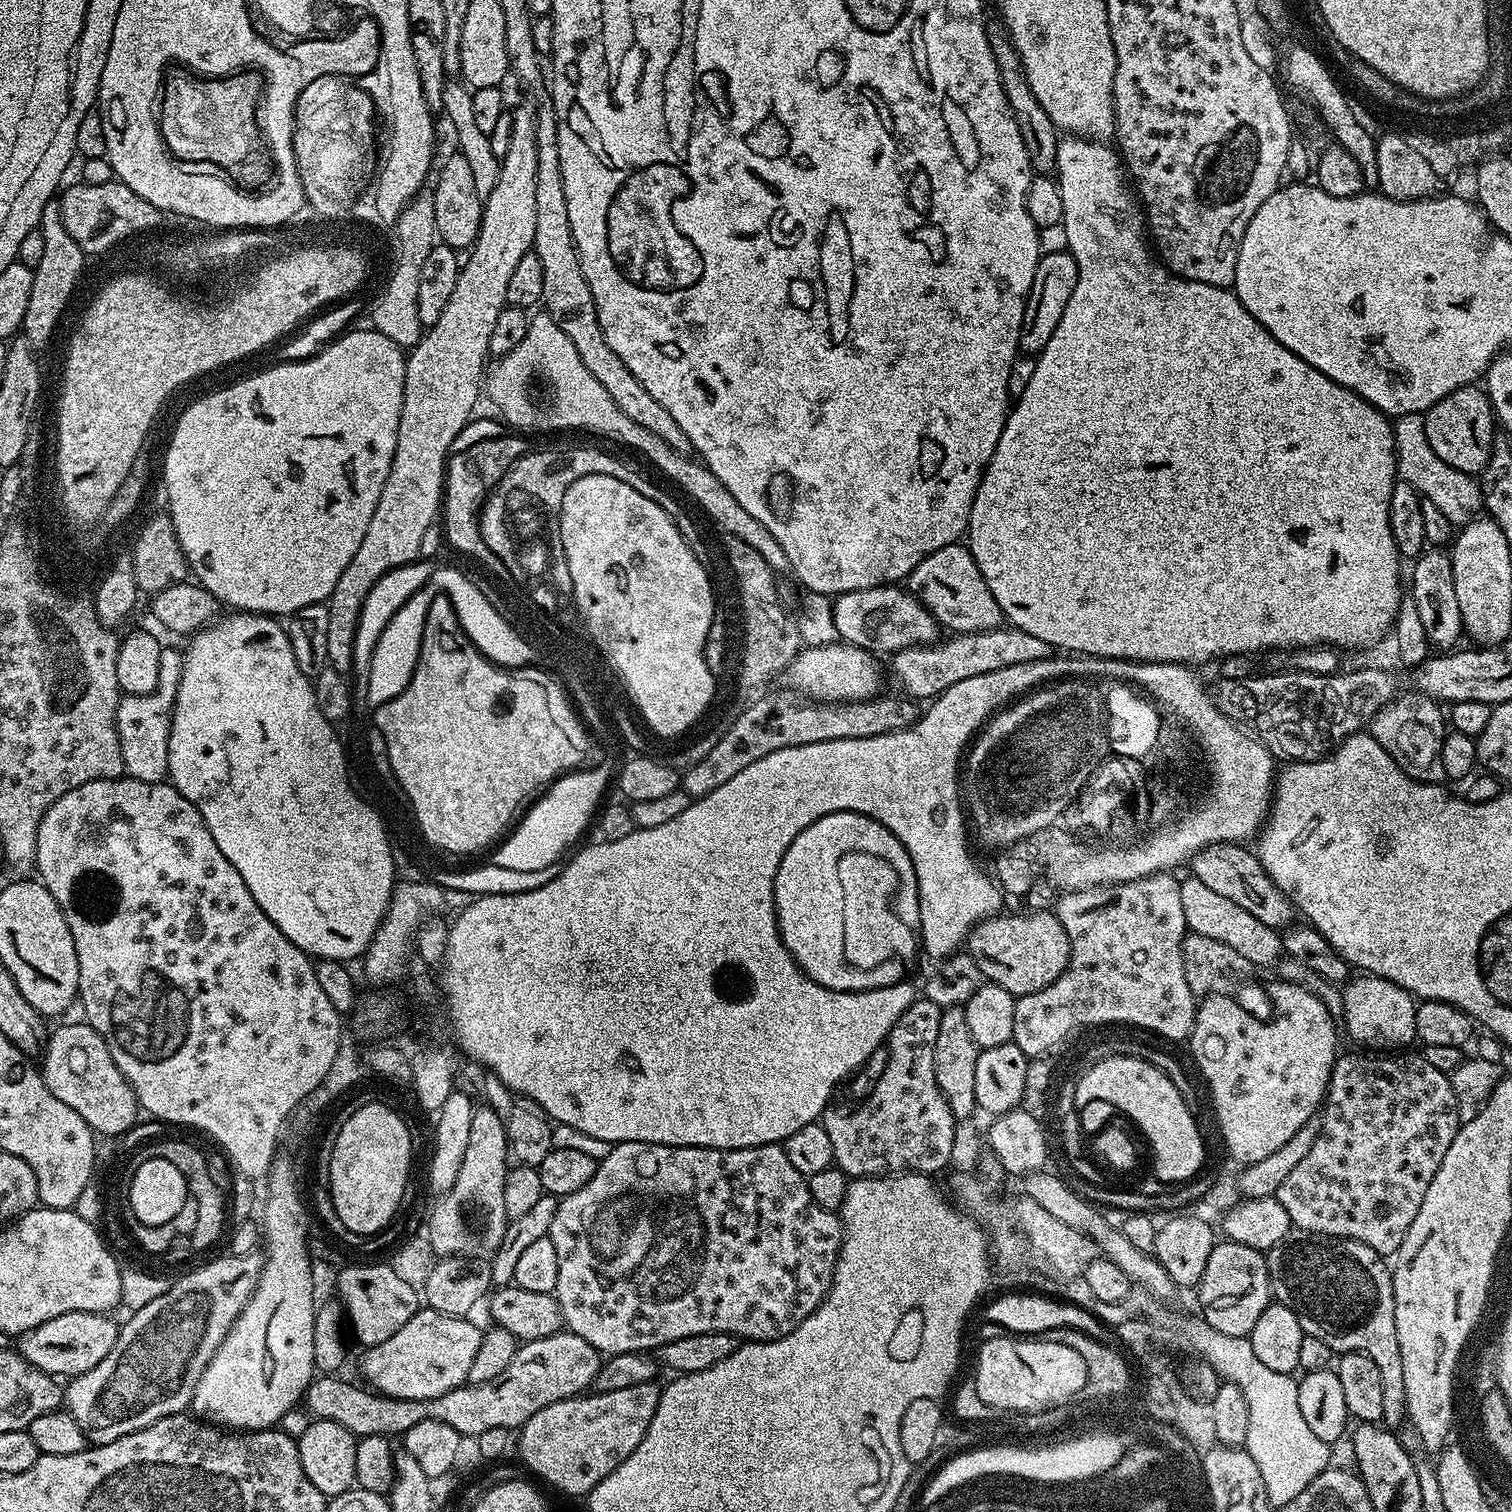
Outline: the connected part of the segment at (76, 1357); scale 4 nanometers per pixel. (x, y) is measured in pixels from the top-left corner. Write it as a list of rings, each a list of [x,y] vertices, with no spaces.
[[[102,1312],[58,1314],[58,1318],[50,1318],[34,1331],[19,1337],[18,1351],[35,1368],[41,1368],[53,1378],[73,1378],[82,1375],[97,1366],[114,1346],[118,1324],[117,1321],[112,1321],[112,1318],[111,1315]]]

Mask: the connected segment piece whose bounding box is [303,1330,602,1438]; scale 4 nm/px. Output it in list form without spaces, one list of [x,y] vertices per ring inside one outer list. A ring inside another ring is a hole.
[[[561,1330],[550,1334],[550,1338],[538,1338],[521,1343],[514,1358],[502,1374],[481,1384],[463,1383],[460,1387],[438,1398],[429,1400],[395,1400],[393,1396],[382,1396],[367,1387],[359,1388],[348,1380],[339,1380],[336,1374],[320,1374],[313,1379],[304,1394],[303,1403],[315,1419],[338,1422],[346,1426],[353,1436],[387,1436],[400,1438],[410,1426],[418,1422],[437,1420],[454,1426],[461,1437],[475,1438],[486,1430],[506,1428],[518,1430],[538,1410],[546,1410],[554,1402],[570,1400],[587,1393],[596,1383],[596,1375],[602,1363],[602,1353],[586,1338]],[[368,1391],[368,1392],[367,1392]]]

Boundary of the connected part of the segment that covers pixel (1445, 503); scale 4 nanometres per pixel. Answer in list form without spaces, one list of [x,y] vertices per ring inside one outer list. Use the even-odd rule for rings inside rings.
[[[1424,413],[1402,414],[1395,417],[1392,425],[1394,446],[1396,447],[1396,475],[1399,479],[1414,486],[1423,499],[1434,502],[1442,514],[1454,526],[1463,526],[1477,519],[1482,508],[1480,485],[1476,476],[1468,476],[1462,470],[1454,470],[1454,466],[1446,466],[1438,454],[1430,447],[1424,429]]]

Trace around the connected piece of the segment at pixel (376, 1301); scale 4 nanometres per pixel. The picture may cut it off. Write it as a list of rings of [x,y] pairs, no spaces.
[[[388,1262],[382,1264],[360,1264],[357,1268],[344,1266],[339,1269],[340,1277],[336,1280],[336,1288],[340,1291],[339,1303],[342,1305],[347,1323],[350,1325],[350,1332],[357,1336],[364,1343],[364,1346],[381,1344],[386,1342],[414,1314],[422,1307],[422,1296],[414,1290],[413,1286],[399,1279],[391,1270]]]

